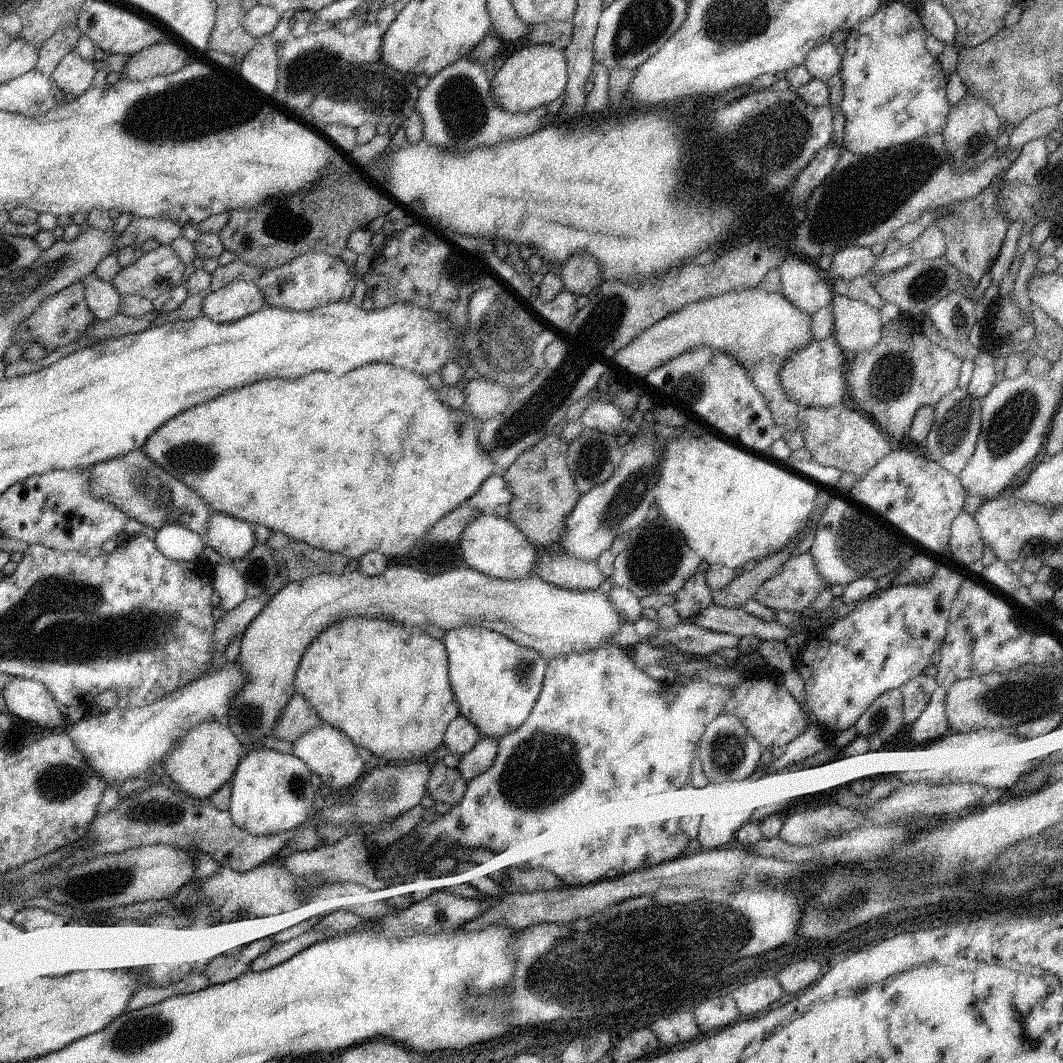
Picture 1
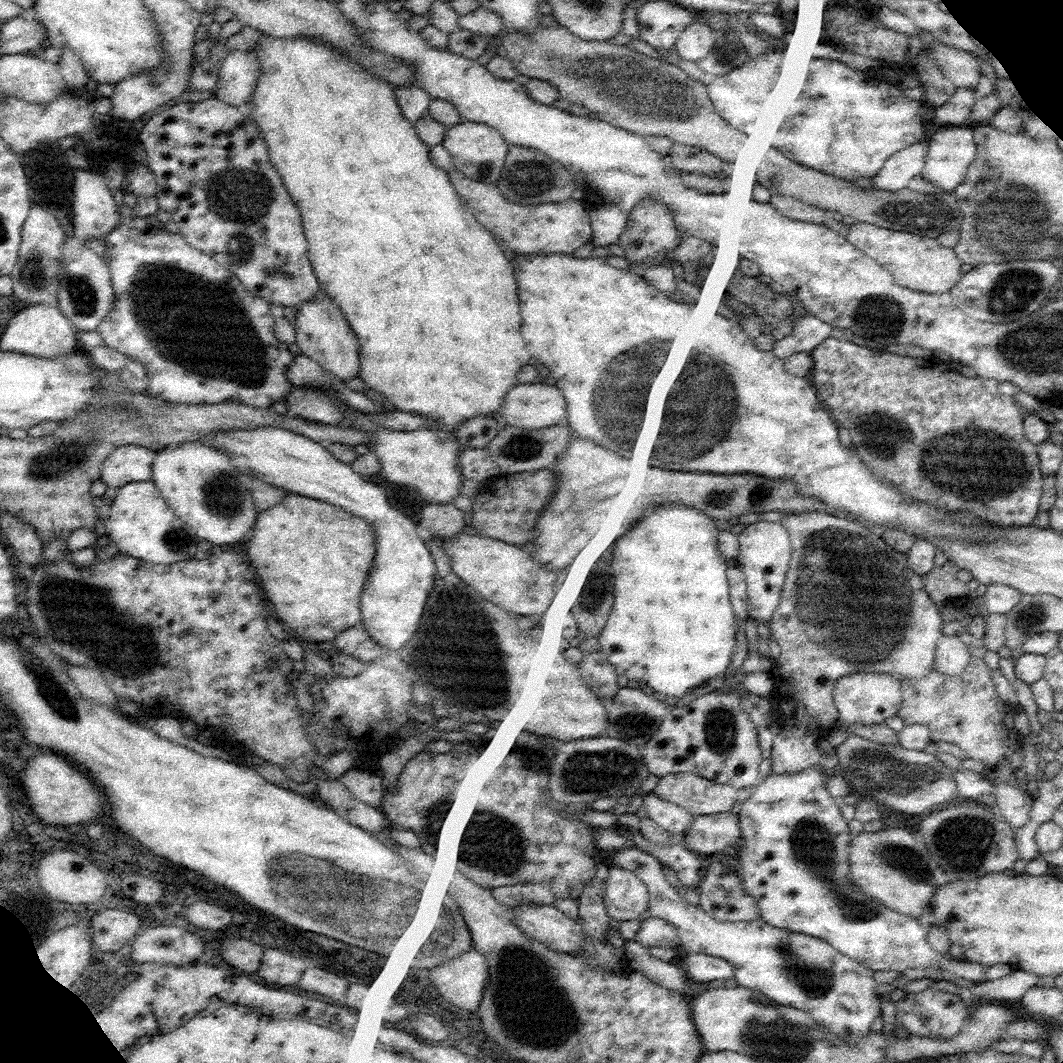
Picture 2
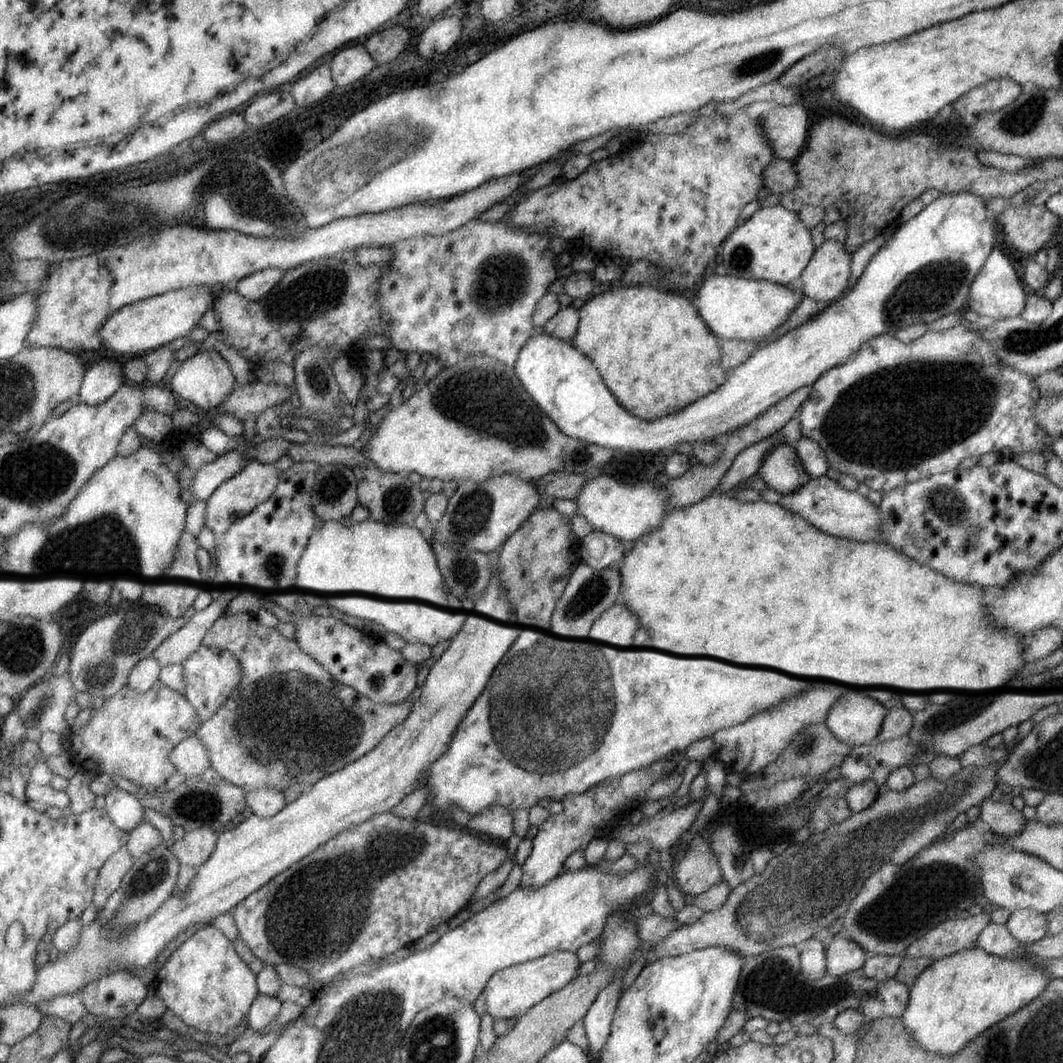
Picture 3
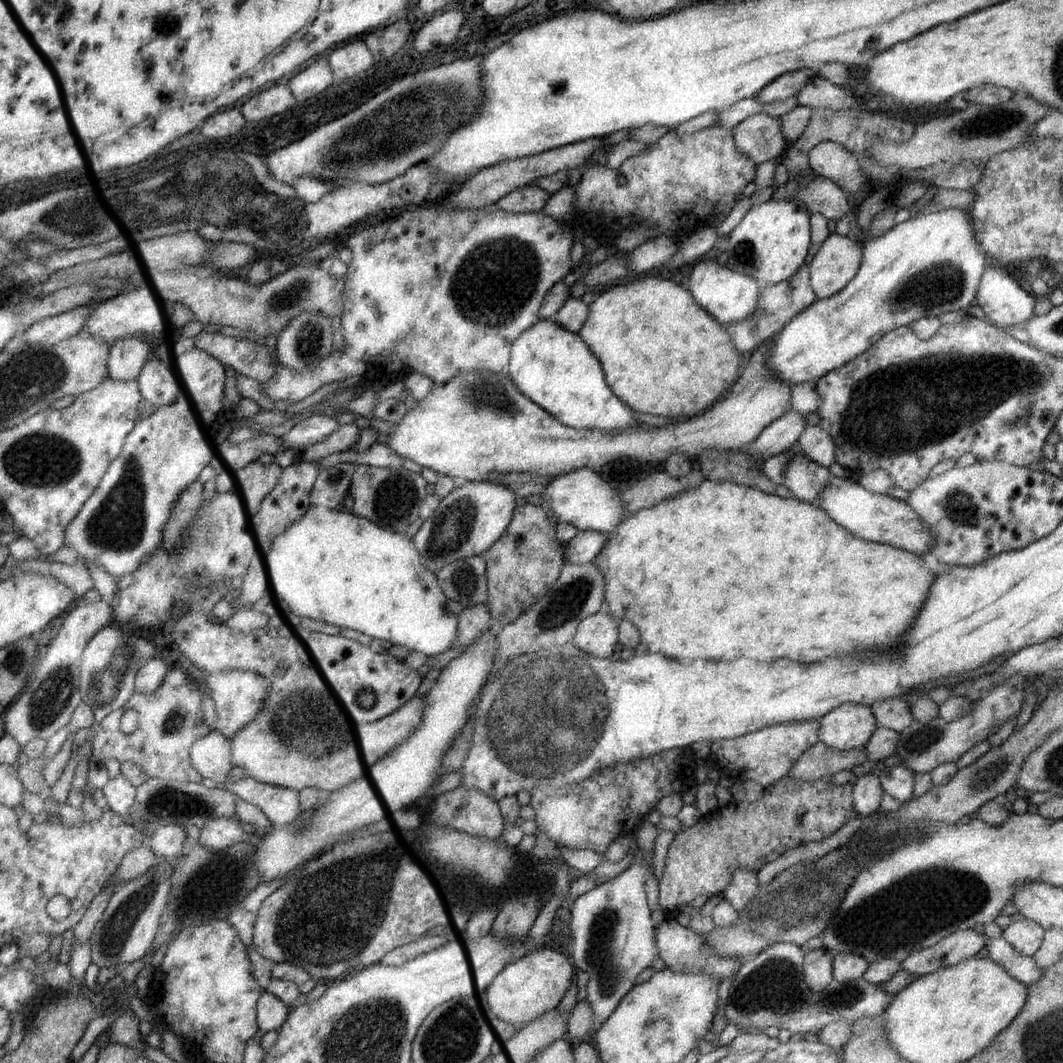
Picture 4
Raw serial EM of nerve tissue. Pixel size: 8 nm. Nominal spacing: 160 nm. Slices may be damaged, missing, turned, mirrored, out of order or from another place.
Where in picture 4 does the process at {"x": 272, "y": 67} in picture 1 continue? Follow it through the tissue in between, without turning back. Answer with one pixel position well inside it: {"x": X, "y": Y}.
{"x": 817, "y": 963}

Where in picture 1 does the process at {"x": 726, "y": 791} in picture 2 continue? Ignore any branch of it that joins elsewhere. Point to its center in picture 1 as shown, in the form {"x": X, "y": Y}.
{"x": 793, "y": 587}

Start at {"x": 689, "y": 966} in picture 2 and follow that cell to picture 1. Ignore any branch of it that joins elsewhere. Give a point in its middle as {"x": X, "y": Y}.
{"x": 930, "y": 723}

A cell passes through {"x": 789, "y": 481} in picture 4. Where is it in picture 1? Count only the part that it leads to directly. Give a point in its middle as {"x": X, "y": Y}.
{"x": 233, "y": 537}

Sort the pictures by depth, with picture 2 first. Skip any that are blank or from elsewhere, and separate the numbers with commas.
2, 3, 4, 1

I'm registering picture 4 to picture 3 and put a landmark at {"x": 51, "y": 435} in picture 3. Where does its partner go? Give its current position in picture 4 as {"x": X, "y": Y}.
{"x": 62, "y": 420}

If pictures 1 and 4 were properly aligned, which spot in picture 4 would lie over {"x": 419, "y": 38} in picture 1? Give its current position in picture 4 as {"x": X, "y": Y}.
{"x": 664, "y": 1018}

